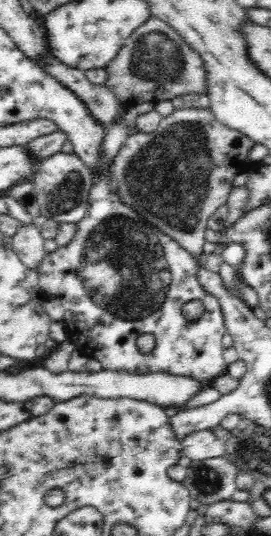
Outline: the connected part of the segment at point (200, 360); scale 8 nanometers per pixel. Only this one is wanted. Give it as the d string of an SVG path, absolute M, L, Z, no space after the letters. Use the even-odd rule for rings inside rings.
M111 165L105 176L92 175L92 187L88 198L86 215L76 223L78 229L65 246L58 246L54 252L46 253L38 265L39 286L49 297L58 297L65 311L64 324L67 341L73 344L87 358L98 360L102 370L125 371L126 373L171 373L174 376L188 376L192 380L210 384L229 365L224 360L222 338L227 333L224 315L219 301L204 291L197 280L197 260L180 247L169 235L152 226L137 211L128 207L117 193L120 183L111 179ZM194 299L201 299L204 314L196 321L188 321L182 315L182 305ZM140 335L154 336L156 345L151 353L142 353L136 342Z

